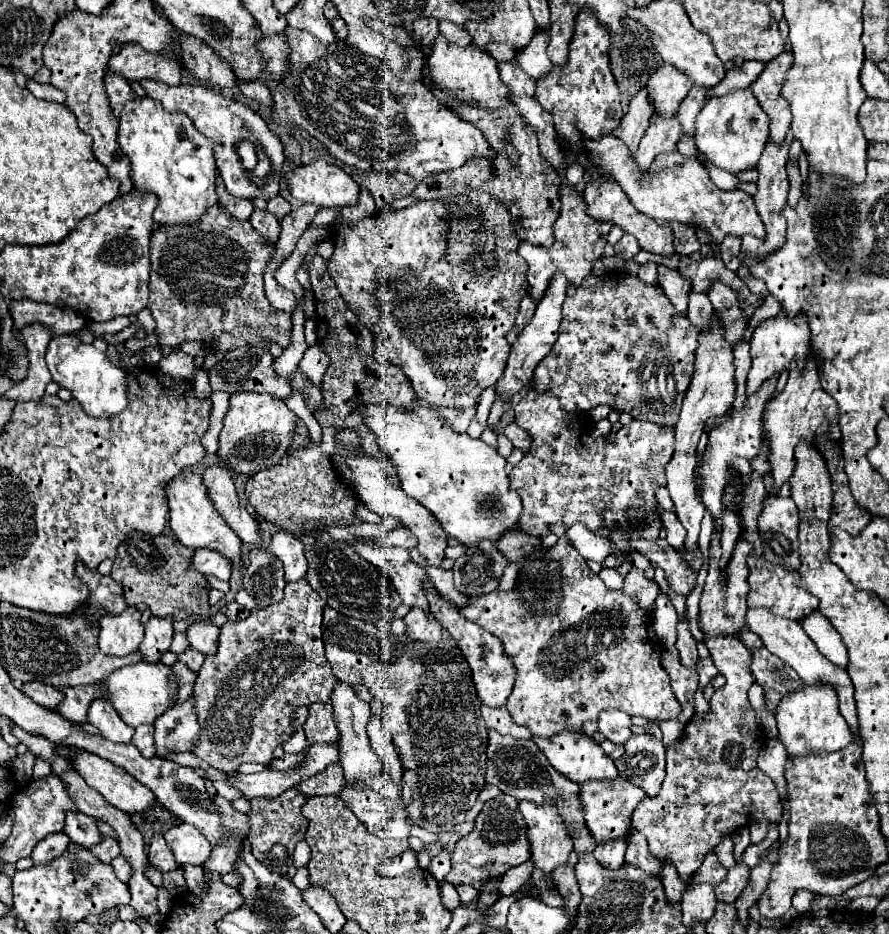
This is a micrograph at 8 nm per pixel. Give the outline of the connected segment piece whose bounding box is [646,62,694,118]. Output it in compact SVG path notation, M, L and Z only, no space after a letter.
M662 64L648 80L648 90L652 90L652 102L656 102L656 116L672 118L680 106L680 102L688 96L688 90L694 82L676 70L670 64Z

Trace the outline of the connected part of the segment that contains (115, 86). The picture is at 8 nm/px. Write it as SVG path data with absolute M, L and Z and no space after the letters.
M110 72L110 74L106 74L104 82L106 82L106 92L108 92L108 98L110 98L110 106L112 106L114 114L120 116L122 106L124 106L130 98L136 98L136 94L134 94L134 90L130 88L130 84L126 82L126 78L120 76L120 74Z

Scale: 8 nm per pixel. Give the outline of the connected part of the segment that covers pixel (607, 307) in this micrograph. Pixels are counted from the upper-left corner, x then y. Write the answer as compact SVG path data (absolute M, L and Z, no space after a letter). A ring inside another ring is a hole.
M608 272L602 276L588 274L580 286L568 286L558 342L538 364L532 388L538 394L554 394L566 412L590 412L592 408L606 404L612 410L632 414L636 420L674 426L688 382L694 374L698 336L700 330L696 330L684 314L674 310L658 284L644 284L638 276L626 272Z

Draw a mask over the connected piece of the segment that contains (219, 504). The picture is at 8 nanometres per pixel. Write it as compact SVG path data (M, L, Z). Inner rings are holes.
M210 464L204 472L204 484L216 510L226 520L226 524L240 536L240 540L248 544L260 544L262 536L258 522L246 510L244 500L238 498L230 468L222 464Z

